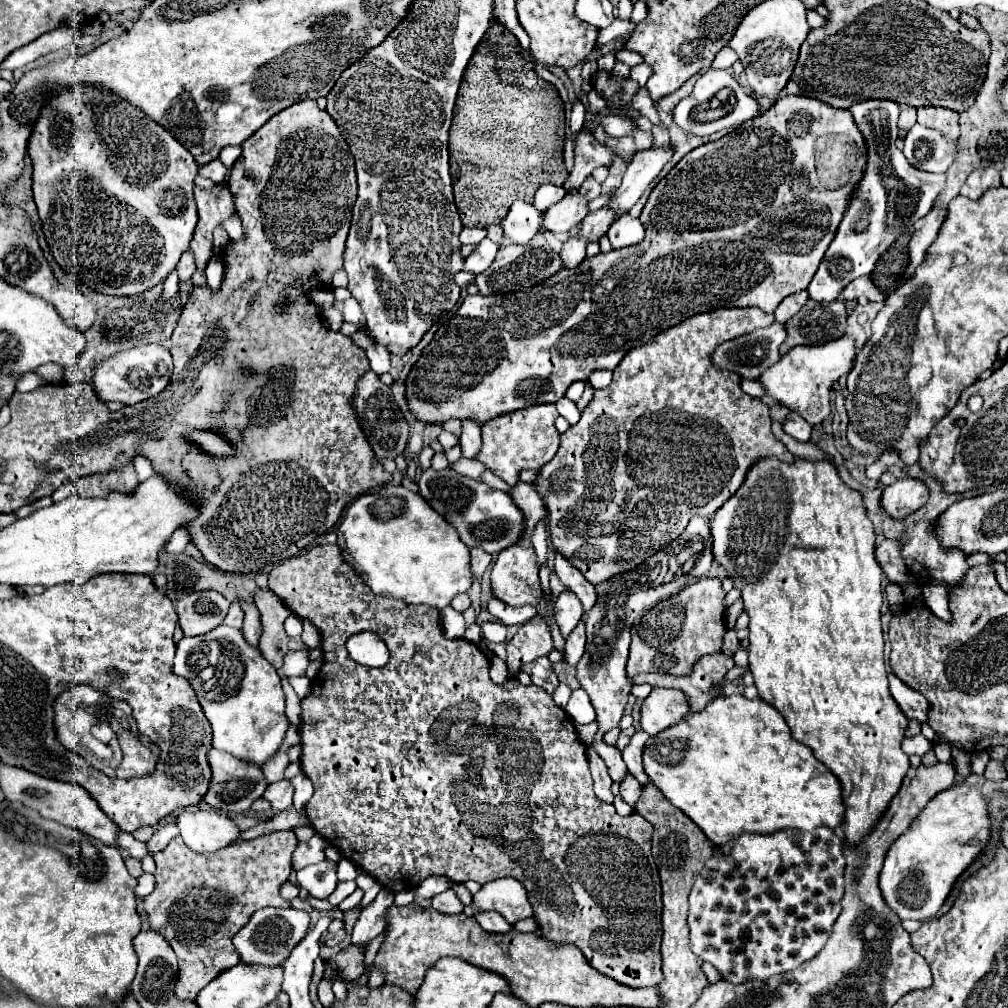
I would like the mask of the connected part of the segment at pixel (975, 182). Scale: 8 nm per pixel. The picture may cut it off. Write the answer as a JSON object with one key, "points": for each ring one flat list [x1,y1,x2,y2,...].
{"points":[[980,168,976,172,972,172,968,176,968,180,964,182,960,194,970,198,970,200,978,200,988,188,996,188,1000,186,1000,174,998,170,992,170,992,168]]}

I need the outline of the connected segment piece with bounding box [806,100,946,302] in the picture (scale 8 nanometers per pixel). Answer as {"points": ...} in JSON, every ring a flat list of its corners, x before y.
{"points":[[864,100,850,108,860,132,868,144,868,166,856,196,850,200,850,208,828,246,828,252,814,274,808,290,808,298,814,302,838,300,842,290,856,278,874,270,878,258,898,238,898,234,912,228,912,224,926,216,934,206,938,194,946,188,946,174,928,174,912,168,906,156,896,148,898,138,898,114,900,106,892,100]]}

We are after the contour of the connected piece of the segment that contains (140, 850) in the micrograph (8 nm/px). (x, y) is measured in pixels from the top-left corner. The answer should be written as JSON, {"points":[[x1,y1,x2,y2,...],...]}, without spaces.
{"points":[[118,832,116,836,116,842,120,844,122,850,126,850,130,856,134,858,144,858,148,856,148,850,146,850,146,844,144,842,138,842,132,834,126,834,126,832]]}

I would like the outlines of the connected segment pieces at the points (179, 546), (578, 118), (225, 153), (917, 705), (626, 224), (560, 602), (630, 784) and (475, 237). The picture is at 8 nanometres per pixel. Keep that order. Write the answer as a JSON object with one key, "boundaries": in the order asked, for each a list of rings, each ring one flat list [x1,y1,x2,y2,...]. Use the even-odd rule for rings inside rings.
{"boundaries":[[[178,528,178,530,170,536,170,540,166,542,164,550,166,550,168,554,180,554,180,552,184,552,184,546,186,546,188,542,190,542,190,538,188,538,186,528]],[[576,102,574,108,572,108,572,118,570,118,570,132,572,132,572,142,576,142,576,136,578,132,582,130,584,126,584,104,582,102]],[[226,146,226,148,220,150,218,158,222,160,222,164,226,168,232,168,232,164,238,160,238,156,240,156,240,146]],[[892,672,888,674,888,680,890,680,890,694,896,700,896,704,900,706,900,710,908,718,914,718,918,722,928,722,928,712,930,712,928,698,916,690,912,690,910,686,906,686]],[[630,214,620,216,616,224,608,228,608,240,612,248,624,248,624,246,638,244,642,242,642,238,644,238,644,226,638,218,632,218]],[[564,590,564,592,556,598,554,616,556,616,556,622,558,622,560,632,562,632,564,638,566,638,566,636,576,628,576,624,582,620,582,614,584,614,584,608,582,608,578,596,576,596,572,590]],[[628,774,628,780,624,780,624,784,620,784,622,800,634,808,638,798,640,798,640,794,642,794,642,786,638,784,638,780,632,774]],[[464,228,460,232,460,242,462,244,480,244,486,238,484,228]]]}

